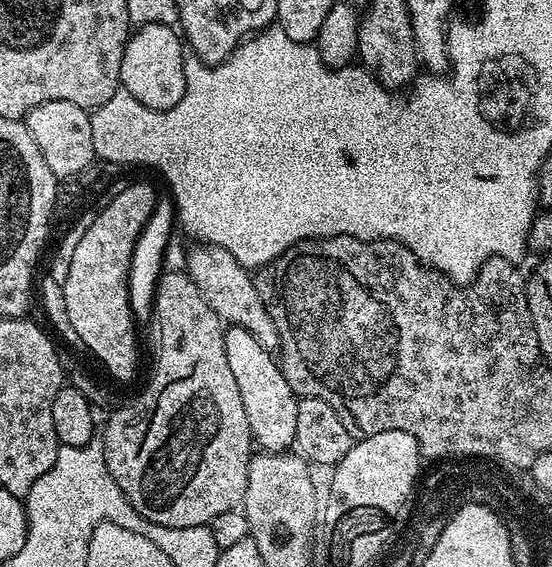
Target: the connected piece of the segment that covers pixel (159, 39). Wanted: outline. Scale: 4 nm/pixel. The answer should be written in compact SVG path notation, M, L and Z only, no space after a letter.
M164 24L141 25L129 36L122 55L120 83L123 92L134 95L138 103L151 109L169 109L182 99L188 76L184 73L186 56L182 37L173 26Z

